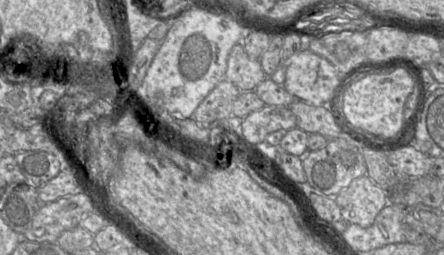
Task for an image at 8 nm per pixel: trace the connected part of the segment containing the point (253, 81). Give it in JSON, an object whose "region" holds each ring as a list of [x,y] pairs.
{"region":[[[242,42],[235,44],[227,58],[225,79],[233,83],[240,92],[254,91],[266,77],[259,60],[252,60],[244,50]]]}

